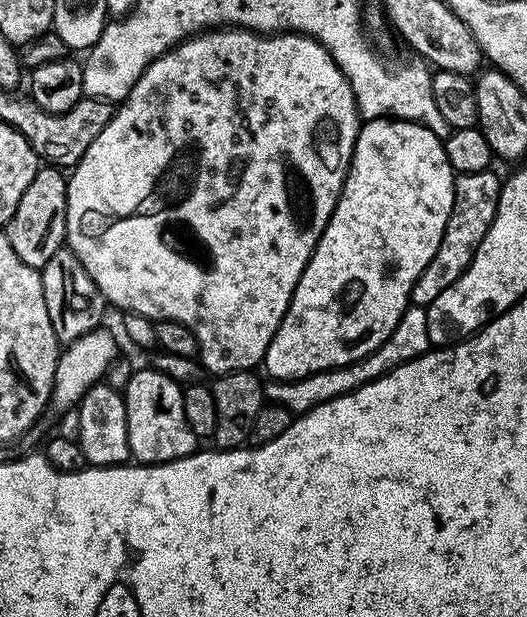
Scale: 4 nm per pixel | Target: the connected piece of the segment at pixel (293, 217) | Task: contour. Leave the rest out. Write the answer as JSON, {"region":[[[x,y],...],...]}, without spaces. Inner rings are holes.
{"region":[[[230,26],[204,30],[184,40],[183,43],[176,44],[174,48],[168,48],[164,56],[157,58],[147,67],[145,74],[141,74],[141,78],[137,78],[137,86],[133,86],[133,90],[129,90],[127,97],[114,109],[112,120],[109,124],[105,126],[101,134],[97,134],[93,142],[89,143],[89,148],[85,150],[80,160],[75,163],[74,168],[70,169],[67,176],[66,247],[70,248],[73,254],[77,254],[77,258],[81,258],[81,266],[85,266],[89,278],[93,278],[93,282],[97,282],[97,290],[101,290],[103,299],[108,305],[116,304],[117,307],[123,308],[122,311],[124,313],[136,312],[142,316],[148,316],[156,322],[172,320],[189,326],[189,330],[193,330],[193,334],[199,343],[198,359],[206,371],[208,368],[211,374],[222,374],[224,372],[236,372],[242,368],[254,369],[256,366],[262,365],[263,356],[269,350],[269,342],[273,342],[273,334],[277,334],[277,330],[283,321],[283,315],[287,312],[289,302],[293,298],[293,290],[297,286],[297,282],[317,246],[317,242],[321,238],[321,234],[325,230],[333,210],[337,206],[337,198],[341,194],[343,183],[353,158],[353,146],[357,142],[360,123],[361,117],[357,110],[357,102],[353,98],[353,90],[349,86],[345,74],[341,74],[337,62],[333,62],[333,58],[329,54],[329,50],[325,50],[325,46],[318,44],[312,36],[303,36],[299,32],[264,34],[253,32],[250,28],[232,28]]]}

